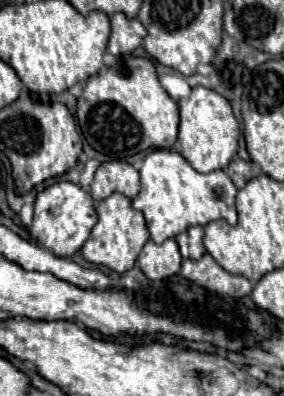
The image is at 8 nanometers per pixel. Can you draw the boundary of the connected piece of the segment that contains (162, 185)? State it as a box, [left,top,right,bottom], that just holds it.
[132,148,236,244]

